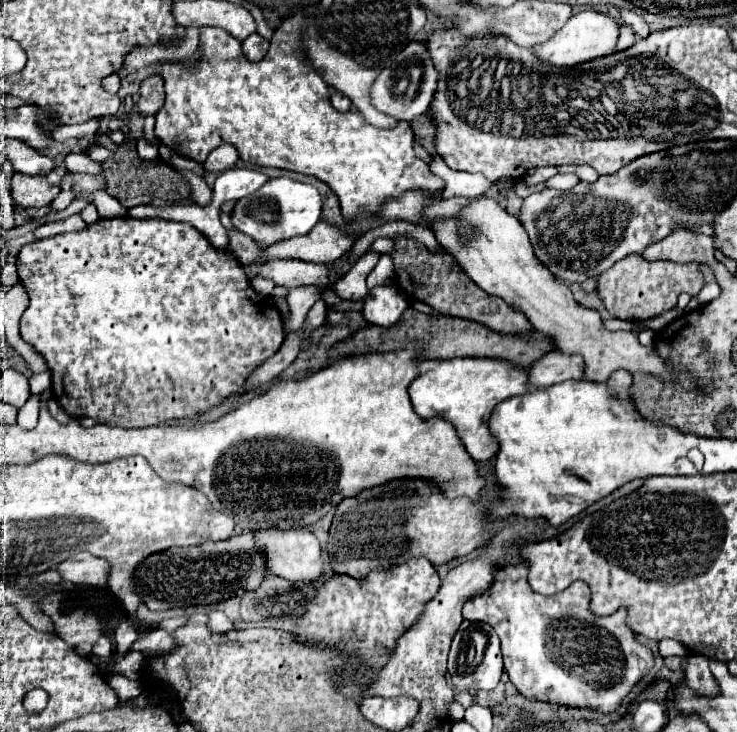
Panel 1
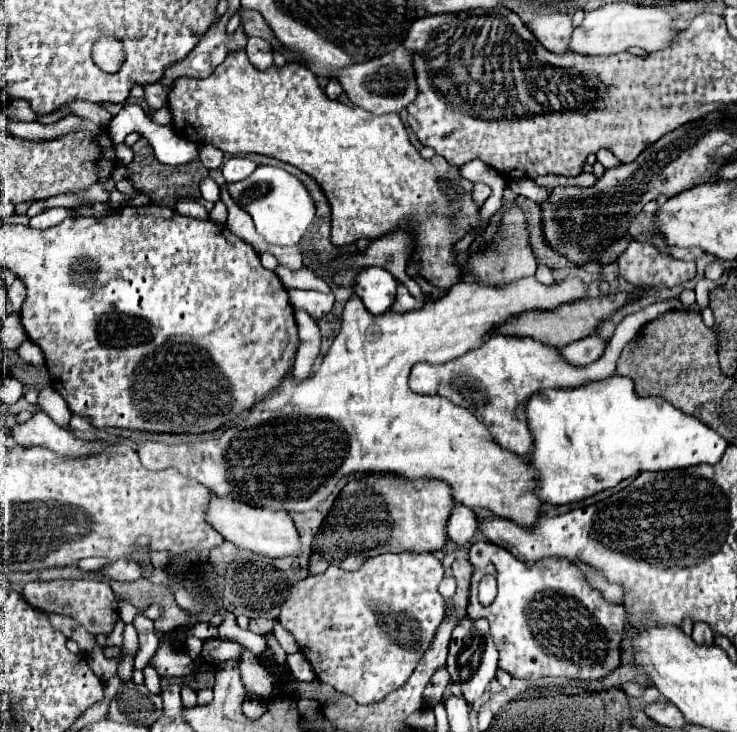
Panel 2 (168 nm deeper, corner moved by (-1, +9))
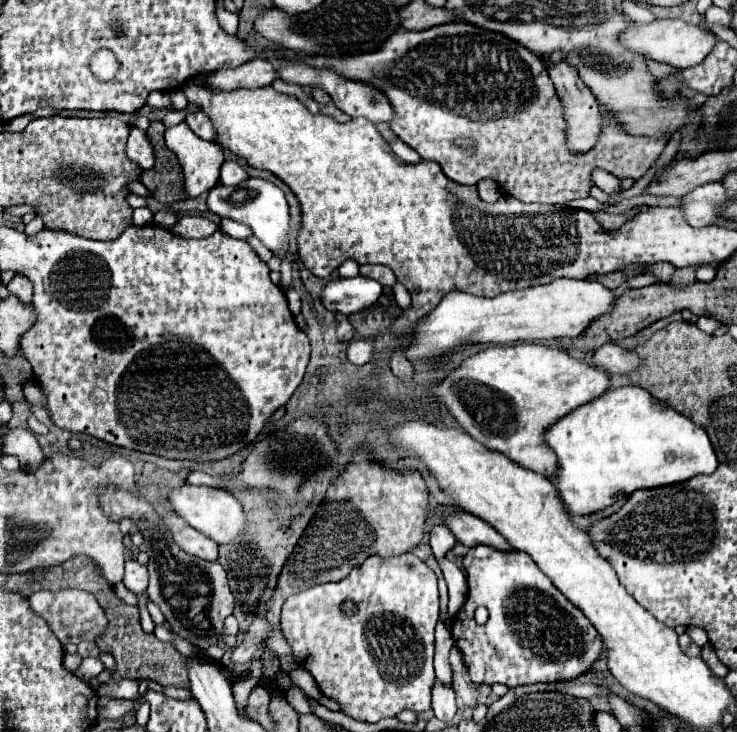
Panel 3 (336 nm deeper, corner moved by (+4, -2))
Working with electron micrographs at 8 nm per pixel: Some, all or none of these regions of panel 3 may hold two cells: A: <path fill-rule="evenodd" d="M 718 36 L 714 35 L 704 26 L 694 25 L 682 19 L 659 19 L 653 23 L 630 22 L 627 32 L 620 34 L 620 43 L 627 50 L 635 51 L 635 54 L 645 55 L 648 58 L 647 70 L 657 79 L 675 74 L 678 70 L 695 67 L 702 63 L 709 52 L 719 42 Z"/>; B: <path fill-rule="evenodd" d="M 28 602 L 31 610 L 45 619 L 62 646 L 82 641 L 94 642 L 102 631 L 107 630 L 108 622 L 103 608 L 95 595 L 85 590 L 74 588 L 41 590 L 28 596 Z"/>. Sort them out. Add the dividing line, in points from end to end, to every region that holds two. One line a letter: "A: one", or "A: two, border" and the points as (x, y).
A: two, border (648, 59), (666, 62), (677, 70)
B: one

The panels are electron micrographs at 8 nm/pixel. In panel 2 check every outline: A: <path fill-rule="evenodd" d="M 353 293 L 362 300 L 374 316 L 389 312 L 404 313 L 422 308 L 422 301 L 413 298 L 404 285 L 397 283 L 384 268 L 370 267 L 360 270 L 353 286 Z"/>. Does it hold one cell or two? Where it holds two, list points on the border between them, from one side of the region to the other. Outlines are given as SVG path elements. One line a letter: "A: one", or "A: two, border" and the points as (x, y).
A: two, border (399, 284), (396, 287), (395, 300), (390, 308), (391, 311)

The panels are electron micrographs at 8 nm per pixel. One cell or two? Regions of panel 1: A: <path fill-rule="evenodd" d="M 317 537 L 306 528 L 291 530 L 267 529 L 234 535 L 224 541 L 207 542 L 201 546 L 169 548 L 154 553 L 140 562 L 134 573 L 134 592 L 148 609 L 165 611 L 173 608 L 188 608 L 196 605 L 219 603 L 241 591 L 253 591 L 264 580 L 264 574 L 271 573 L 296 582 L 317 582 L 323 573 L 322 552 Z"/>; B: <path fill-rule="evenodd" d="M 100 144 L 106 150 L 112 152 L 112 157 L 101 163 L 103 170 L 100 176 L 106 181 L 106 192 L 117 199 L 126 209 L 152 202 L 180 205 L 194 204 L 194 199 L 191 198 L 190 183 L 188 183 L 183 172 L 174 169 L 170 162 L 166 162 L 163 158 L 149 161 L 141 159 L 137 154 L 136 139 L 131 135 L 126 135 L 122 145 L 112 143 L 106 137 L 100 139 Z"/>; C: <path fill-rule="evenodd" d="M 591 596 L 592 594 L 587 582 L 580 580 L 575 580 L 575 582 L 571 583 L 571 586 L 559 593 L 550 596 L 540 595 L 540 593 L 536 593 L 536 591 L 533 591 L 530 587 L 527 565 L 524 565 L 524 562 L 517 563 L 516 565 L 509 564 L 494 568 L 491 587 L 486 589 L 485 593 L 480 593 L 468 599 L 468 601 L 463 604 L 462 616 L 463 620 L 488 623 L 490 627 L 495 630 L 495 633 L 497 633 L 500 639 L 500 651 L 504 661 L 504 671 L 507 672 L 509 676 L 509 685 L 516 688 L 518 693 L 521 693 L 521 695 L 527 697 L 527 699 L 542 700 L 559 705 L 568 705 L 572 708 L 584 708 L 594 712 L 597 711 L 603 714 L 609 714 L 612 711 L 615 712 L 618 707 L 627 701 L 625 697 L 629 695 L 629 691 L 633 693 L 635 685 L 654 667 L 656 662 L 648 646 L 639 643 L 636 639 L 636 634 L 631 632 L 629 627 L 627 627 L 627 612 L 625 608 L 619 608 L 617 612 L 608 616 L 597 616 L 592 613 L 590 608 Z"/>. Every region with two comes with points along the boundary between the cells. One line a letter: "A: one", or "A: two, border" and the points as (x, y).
A: two, border (253, 532), (254, 547), (263, 555), (267, 572)
B: one
C: one

